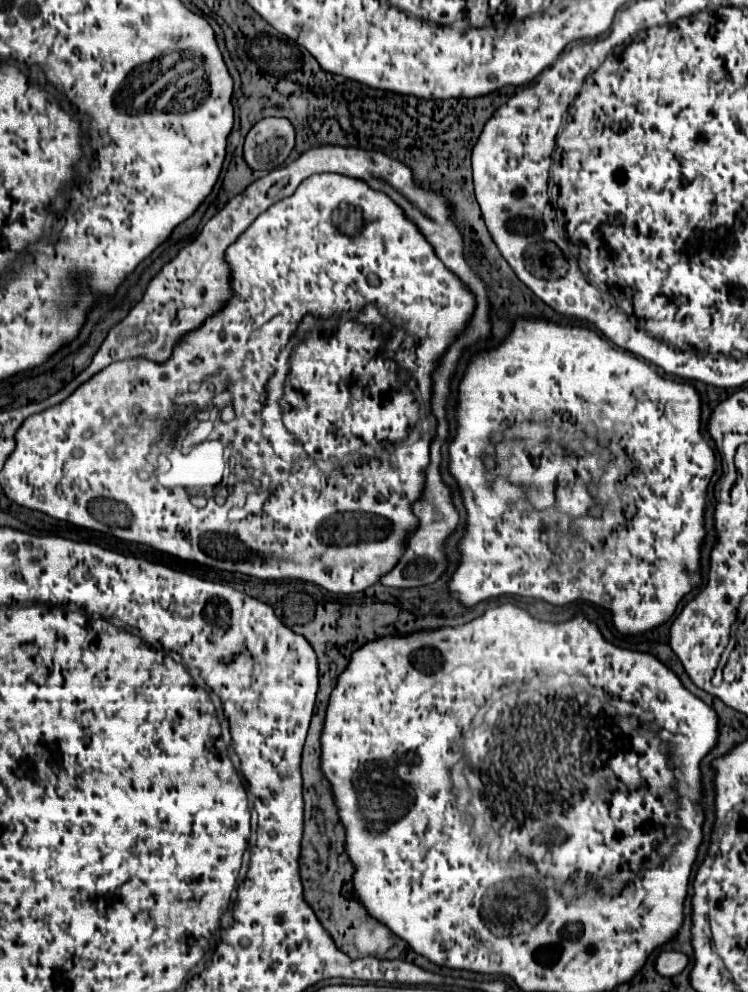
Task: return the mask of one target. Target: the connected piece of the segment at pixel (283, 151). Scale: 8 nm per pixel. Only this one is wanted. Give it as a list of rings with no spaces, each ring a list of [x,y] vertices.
[[[263,118],[259,120],[243,144],[243,158],[251,170],[279,168],[295,146],[295,132],[289,120]]]

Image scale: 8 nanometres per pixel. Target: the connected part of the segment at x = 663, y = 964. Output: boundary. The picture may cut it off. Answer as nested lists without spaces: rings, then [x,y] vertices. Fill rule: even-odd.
[[[661,952],[655,960],[655,970],[661,976],[675,976],[687,966],[687,956],[681,952]]]

